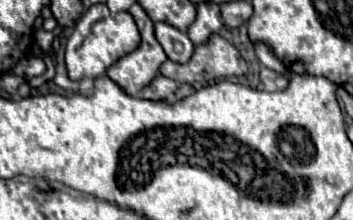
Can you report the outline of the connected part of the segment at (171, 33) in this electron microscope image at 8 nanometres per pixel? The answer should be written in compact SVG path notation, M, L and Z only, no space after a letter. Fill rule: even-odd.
M155 22L155 38L159 40L159 44L165 50L167 58L171 62L175 62L175 64L187 64L187 60L191 58L191 54L195 50L195 46L193 46L193 42L189 40L187 34L179 32L177 28L173 28L171 24L165 24L165 22ZM175 42L181 42L181 46L183 46L183 52L181 54L177 54L173 50L173 44Z

